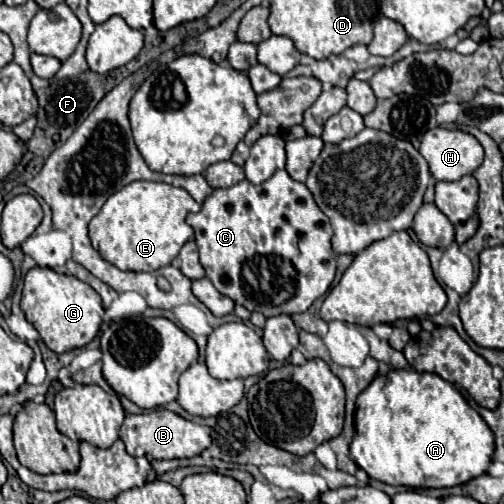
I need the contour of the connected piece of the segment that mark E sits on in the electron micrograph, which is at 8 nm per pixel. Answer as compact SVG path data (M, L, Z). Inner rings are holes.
M138 180L112 194L102 210L90 220L90 240L94 250L110 264L130 272L154 272L168 266L180 248L194 236L186 224L188 212L198 212L200 204L184 188L164 182Z

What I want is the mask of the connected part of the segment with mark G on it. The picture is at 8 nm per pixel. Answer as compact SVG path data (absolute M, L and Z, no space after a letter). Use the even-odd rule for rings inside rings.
M34 266L24 278L22 290L22 310L28 322L38 330L42 342L56 354L62 354L72 348L86 346L97 336L104 316L104 308L100 304L98 292L84 284L82 280L66 274L58 274L50 268Z

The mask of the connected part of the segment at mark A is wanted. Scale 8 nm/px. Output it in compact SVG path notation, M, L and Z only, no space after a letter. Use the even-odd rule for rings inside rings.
M390 370L384 376L376 376L366 390L358 394L356 434L350 444L350 458L374 480L390 486L408 488L448 488L464 484L476 476L482 476L494 454L494 436L482 416L470 408L464 396L438 374L406 370Z

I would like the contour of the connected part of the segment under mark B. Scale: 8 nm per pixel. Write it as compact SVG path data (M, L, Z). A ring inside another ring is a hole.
M156 408L144 414L126 414L126 420L120 428L120 438L126 444L126 450L134 454L144 454L146 458L158 458L158 460L170 460L170 458L192 458L198 456L204 448L210 446L210 428L204 424L196 424L190 420L180 418L178 414Z

